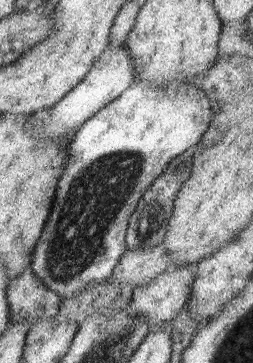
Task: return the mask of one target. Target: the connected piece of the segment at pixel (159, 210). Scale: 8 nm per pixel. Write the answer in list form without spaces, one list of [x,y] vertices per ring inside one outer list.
[[[195,147],[189,148],[186,152],[176,155],[173,158],[162,174],[154,180],[152,186],[144,191],[137,205],[137,210],[132,214],[131,220],[128,223],[128,229],[125,235],[126,248],[146,249],[154,247],[163,242],[169,222],[172,219],[174,202],[176,201],[178,190],[182,188],[182,184],[190,178],[192,172],[192,158],[195,155]]]

